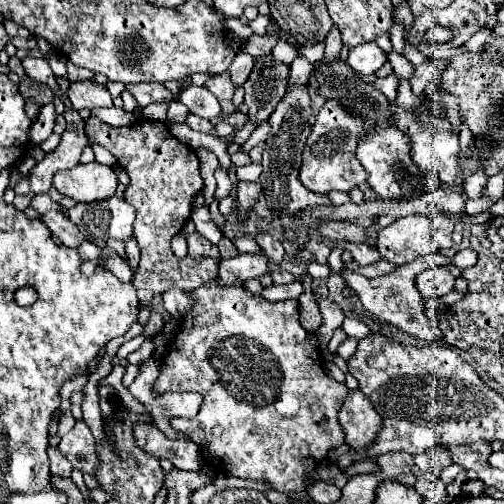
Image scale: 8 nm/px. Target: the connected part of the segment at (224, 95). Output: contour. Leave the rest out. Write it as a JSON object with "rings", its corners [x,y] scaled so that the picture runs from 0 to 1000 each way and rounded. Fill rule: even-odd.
{"rings":[[[450,141],[438,145],[438,149],[423,149],[423,153],[407,165],[407,173],[435,196],[435,204],[438,204],[438,212],[442,212],[442,224],[462,224],[462,220],[470,220],[466,208],[458,204],[462,185],[466,185],[466,173],[458,169],[458,153],[454,153]]]}

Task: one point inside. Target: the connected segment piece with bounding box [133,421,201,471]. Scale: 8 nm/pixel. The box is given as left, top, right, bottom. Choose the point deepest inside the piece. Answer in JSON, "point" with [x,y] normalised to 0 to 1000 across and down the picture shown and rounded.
{"point":[363,901]}

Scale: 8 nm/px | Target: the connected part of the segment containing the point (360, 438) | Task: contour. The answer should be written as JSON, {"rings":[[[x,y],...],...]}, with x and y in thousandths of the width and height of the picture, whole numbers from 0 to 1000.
{"rings":[[[692,776],[673,812],[673,839],[685,855],[685,879],[696,891],[724,891],[744,871],[744,855],[752,855],[756,827],[740,812],[732,788],[724,780]]]}

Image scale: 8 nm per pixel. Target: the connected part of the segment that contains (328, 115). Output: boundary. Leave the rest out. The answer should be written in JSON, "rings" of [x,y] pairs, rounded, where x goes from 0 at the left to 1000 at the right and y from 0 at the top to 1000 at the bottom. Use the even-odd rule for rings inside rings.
{"rings":[[[649,200],[637,220],[629,224],[617,272],[609,276],[605,300],[601,300],[601,335],[597,335],[597,359],[609,375],[625,383],[653,383],[653,379],[696,379],[700,371],[712,371],[728,359],[728,339],[704,312],[708,284],[724,272],[728,244],[708,224],[688,220],[669,200]]]}

